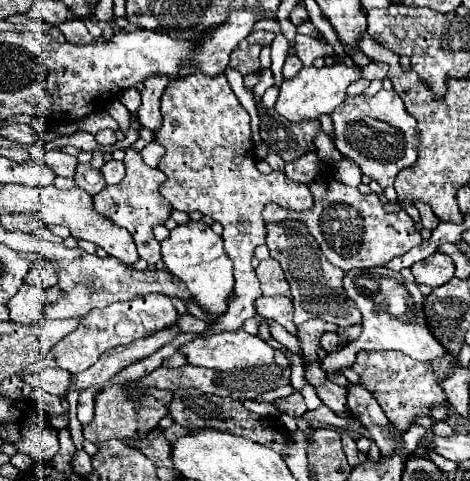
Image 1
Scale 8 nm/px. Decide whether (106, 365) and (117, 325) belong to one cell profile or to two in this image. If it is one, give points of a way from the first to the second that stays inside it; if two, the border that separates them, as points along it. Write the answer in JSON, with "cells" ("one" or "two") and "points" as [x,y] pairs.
{"cells":"two","points":[[76,375],[90,368],[111,348],[130,344],[141,338],[147,338],[147,336],[152,336],[155,332],[163,331],[165,328],[172,326]]}

